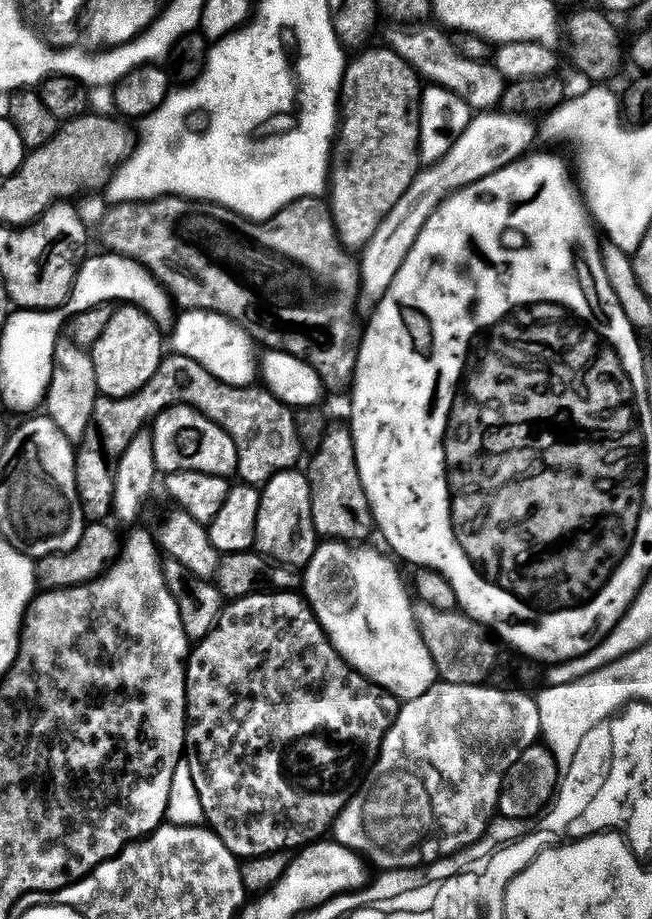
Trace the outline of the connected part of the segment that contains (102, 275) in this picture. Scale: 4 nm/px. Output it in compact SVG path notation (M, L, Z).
M104 252L102 256L87 257L82 263L79 273L76 275L74 286L72 287L71 294L61 308L60 312L63 317L71 318L79 313L85 313L86 310L93 309L94 306L111 304L129 304L137 308L143 309L151 318L154 323L159 326L161 333L169 333L175 327L176 316L173 312L174 309L171 297L155 278L149 274L136 260L128 259L125 256L120 256L116 253Z

